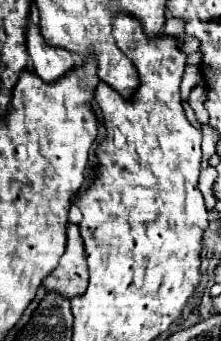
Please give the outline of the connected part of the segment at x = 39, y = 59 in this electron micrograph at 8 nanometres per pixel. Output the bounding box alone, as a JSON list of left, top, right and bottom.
[27,22,81,80]

